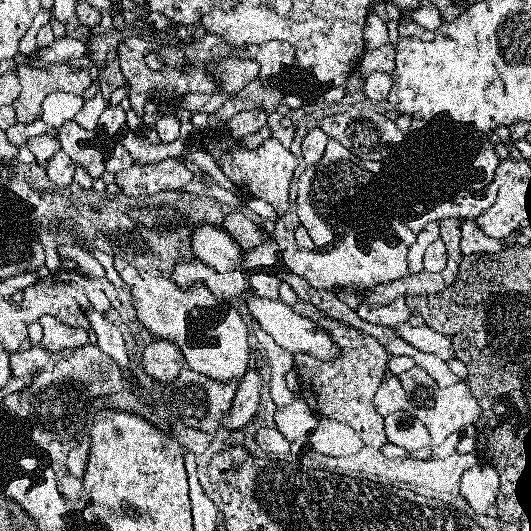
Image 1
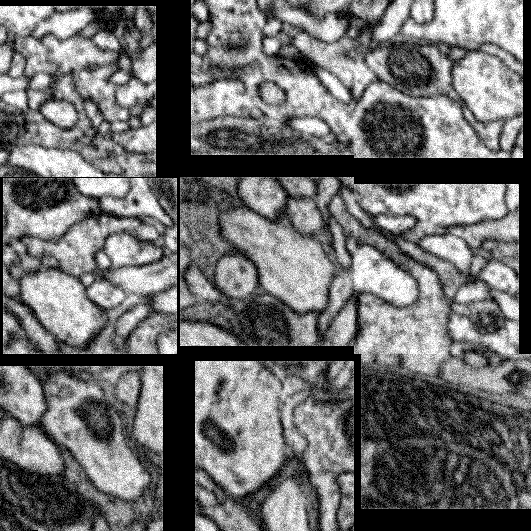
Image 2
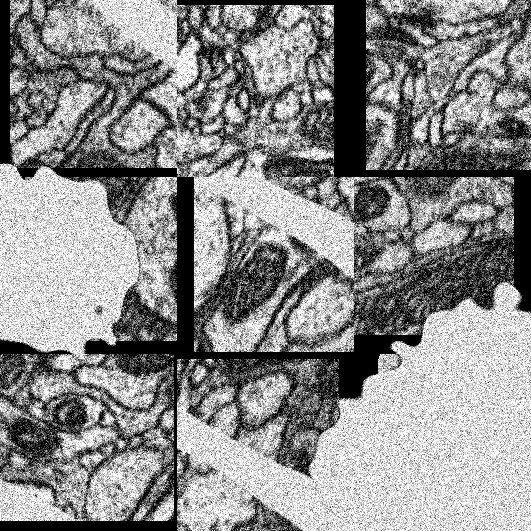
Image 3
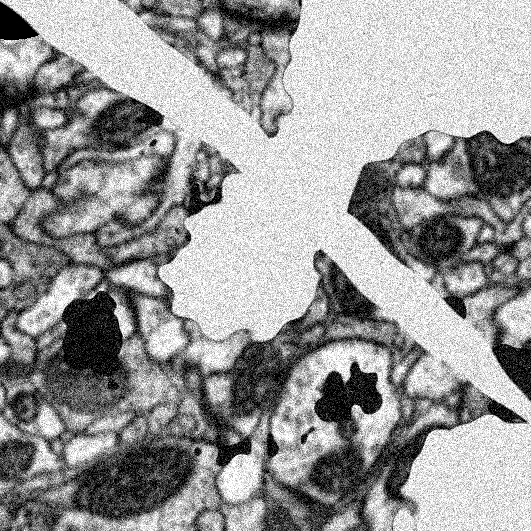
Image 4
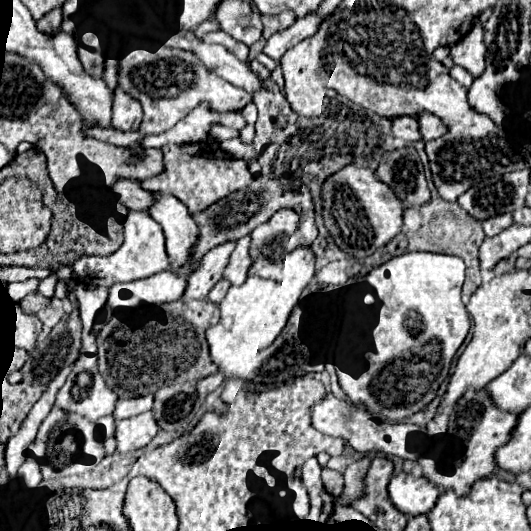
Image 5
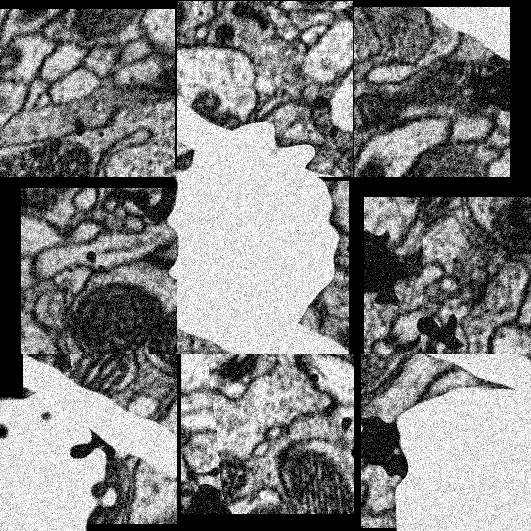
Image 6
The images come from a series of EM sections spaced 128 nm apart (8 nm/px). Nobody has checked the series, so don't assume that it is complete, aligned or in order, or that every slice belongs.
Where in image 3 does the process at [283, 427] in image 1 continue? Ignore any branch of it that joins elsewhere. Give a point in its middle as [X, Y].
[472, 213]

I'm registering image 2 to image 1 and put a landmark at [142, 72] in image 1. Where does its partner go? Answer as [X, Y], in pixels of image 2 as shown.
[207, 7]

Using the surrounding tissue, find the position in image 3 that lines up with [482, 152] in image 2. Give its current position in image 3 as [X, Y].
[71, 16]

